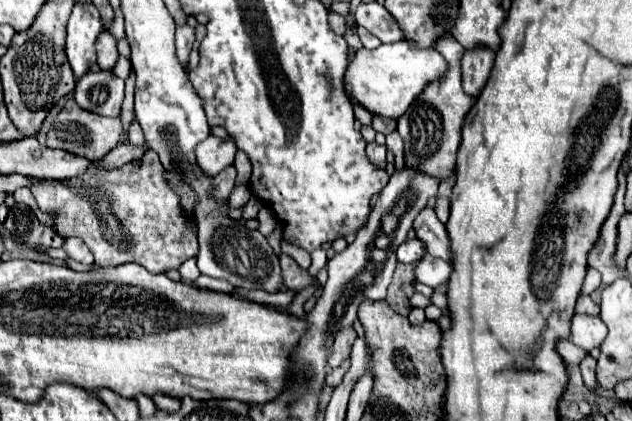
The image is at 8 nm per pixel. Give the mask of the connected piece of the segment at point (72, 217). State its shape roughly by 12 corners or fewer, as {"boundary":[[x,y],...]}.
{"boundary":[[154,151],[74,179],[30,177],[54,229],[98,267],[198,255]]}

